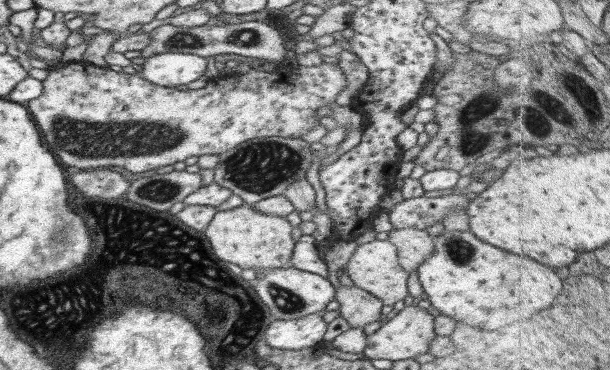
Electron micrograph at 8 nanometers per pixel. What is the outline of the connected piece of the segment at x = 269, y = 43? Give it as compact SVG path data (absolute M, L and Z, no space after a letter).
M256 19L238 24L227 23L215 26L205 24L199 27L175 27L163 24L149 32L148 37L150 37L148 46L141 50L141 56L146 59L157 53L192 53L199 57L235 53L251 57L251 59L259 59L265 67L286 63L285 44L283 44L283 37L281 37L279 30L275 26Z

